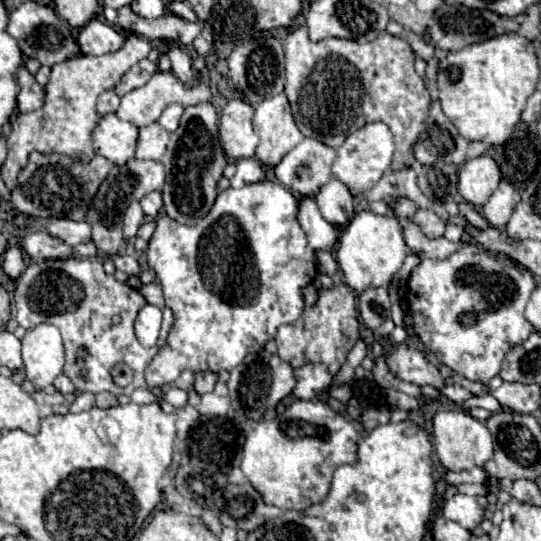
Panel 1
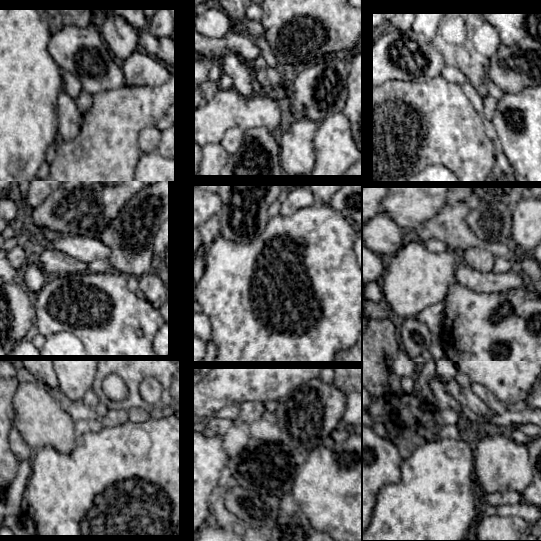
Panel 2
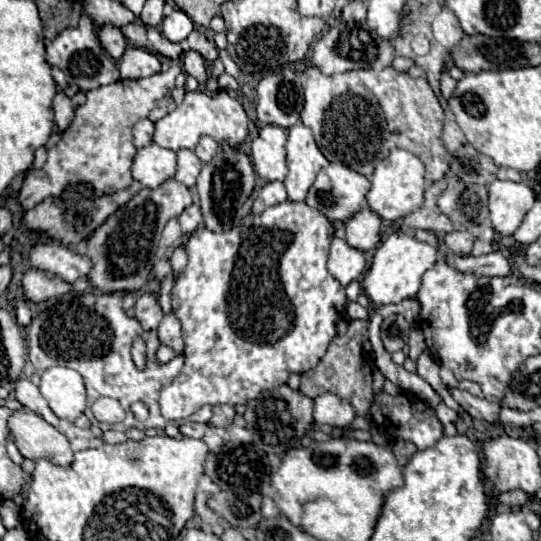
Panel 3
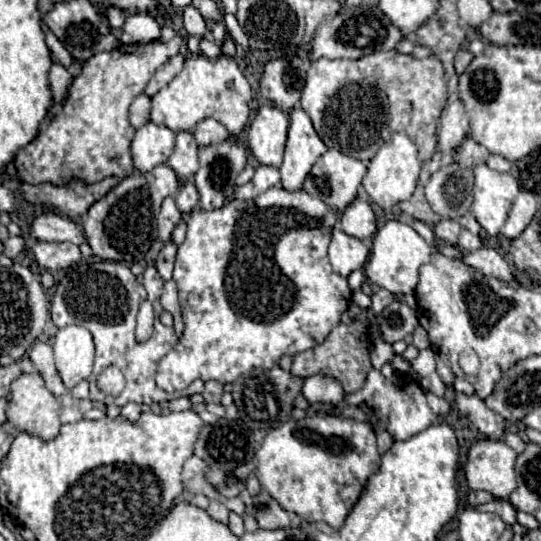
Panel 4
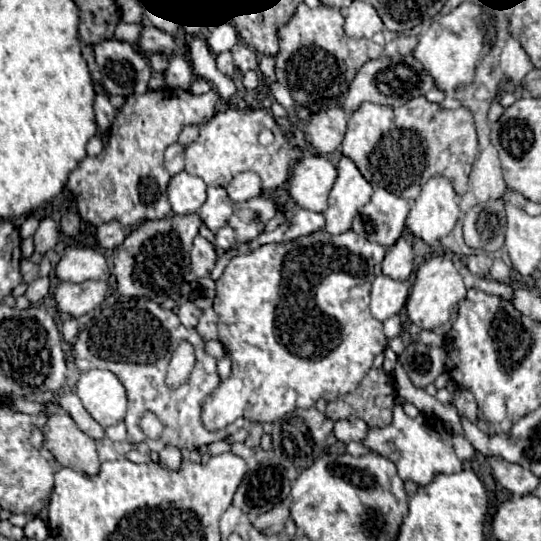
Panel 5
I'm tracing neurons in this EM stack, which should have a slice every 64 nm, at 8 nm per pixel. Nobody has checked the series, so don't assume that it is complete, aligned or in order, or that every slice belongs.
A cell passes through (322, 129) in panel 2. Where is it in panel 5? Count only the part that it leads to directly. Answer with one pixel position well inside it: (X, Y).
(352, 193)

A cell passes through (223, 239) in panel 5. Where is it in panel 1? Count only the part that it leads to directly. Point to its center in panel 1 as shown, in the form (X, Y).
(152, 204)

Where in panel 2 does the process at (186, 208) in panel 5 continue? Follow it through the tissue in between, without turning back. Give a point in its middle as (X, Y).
(158, 175)

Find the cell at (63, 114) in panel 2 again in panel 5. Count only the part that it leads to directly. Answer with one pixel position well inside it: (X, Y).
(105, 114)

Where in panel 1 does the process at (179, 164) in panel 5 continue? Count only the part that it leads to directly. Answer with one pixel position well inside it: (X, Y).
(108, 104)

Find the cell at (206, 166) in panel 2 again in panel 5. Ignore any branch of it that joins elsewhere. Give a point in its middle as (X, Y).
(215, 215)

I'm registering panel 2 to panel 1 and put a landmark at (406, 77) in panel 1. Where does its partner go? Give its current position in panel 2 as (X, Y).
(466, 119)

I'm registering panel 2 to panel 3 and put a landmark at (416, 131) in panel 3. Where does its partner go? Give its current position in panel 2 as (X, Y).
(455, 148)

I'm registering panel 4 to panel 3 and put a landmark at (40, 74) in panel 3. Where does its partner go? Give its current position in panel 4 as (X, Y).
(34, 43)

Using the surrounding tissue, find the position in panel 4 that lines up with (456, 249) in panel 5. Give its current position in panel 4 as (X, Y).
(420, 213)

